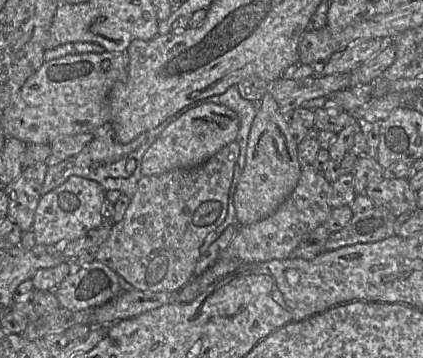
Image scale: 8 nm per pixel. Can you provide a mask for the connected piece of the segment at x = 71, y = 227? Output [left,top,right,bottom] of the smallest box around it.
[32,175,106,245]

